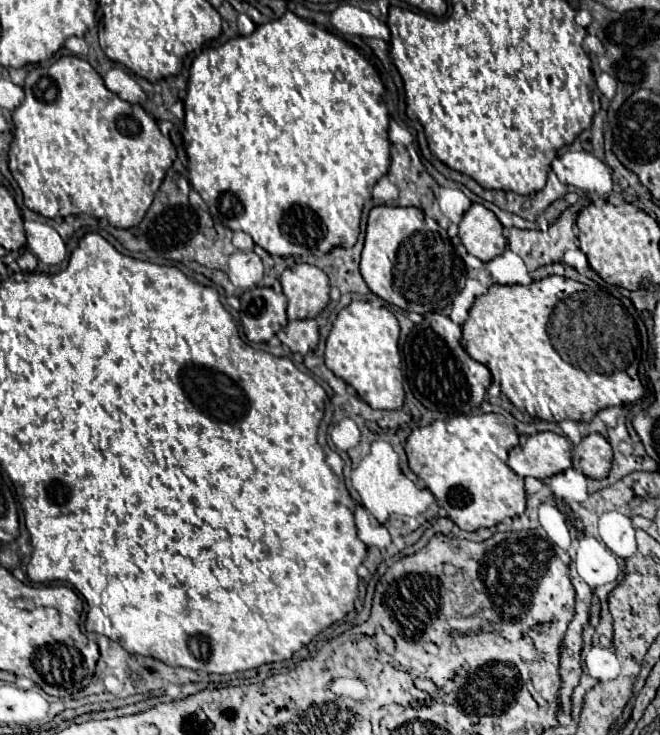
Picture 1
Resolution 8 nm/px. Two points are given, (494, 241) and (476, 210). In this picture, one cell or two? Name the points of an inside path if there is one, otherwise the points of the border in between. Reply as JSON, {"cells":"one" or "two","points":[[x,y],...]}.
{"cells":"one","points":[[489,235],[485,225]]}

